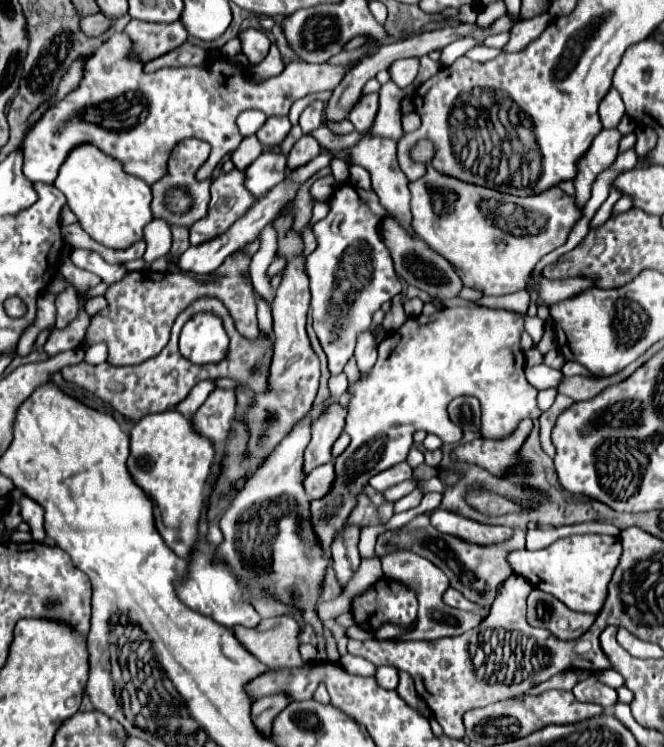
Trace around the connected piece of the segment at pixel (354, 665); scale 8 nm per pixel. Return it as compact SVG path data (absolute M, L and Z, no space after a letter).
M347 653L340 657L339 662L351 674L364 677L375 676L376 666L361 657Z

